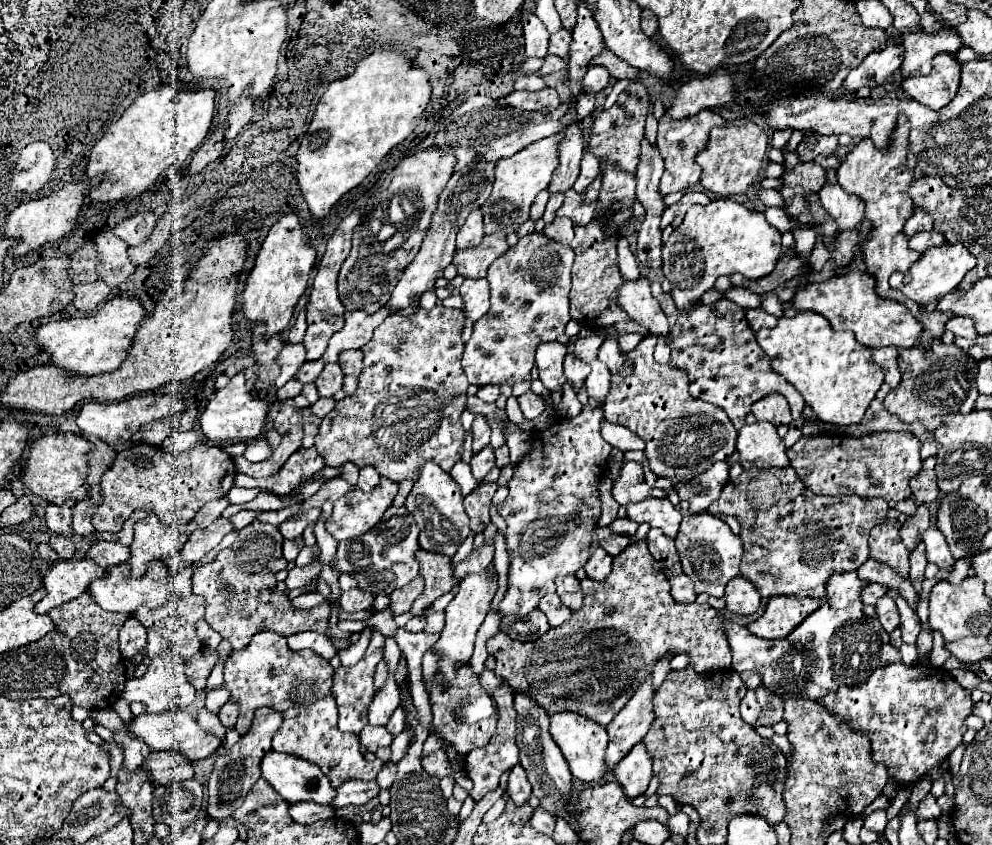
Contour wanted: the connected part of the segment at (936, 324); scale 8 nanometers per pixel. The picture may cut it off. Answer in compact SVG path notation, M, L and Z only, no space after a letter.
M901 115L893 133L893 141L887 153L879 151L871 139L861 139L853 151L847 155L847 159L841 163L841 167L837 169L837 181L839 185L847 191L847 193L855 193L859 199L863 199L865 203L865 219L871 223L871 229L867 233L865 239L861 239L861 255L863 255L863 263L867 267L867 273L875 275L875 293L881 299L891 299L891 301L899 301L903 303L911 313L915 313L915 317L919 319L919 323L923 323L923 333L919 335L919 343L917 347L923 347L925 351L931 351L931 343L935 341L935 337L943 335L943 325L947 319L954 317L952 313L943 313L941 311L927 312L921 309L921 305L917 305L915 301L909 301L907 297L903 297L899 291L889 287L889 275L895 271L907 273L907 269L919 261L919 253L909 249L909 237L903 233L903 223L911 217L913 213L913 201L909 197L909 187L913 181L913 171L903 169L905 167L905 157L909 153L907 149L907 135L909 135L909 123L907 119Z

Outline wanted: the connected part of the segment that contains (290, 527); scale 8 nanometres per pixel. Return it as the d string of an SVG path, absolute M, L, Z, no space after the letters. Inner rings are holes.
M311 509L311 511L307 511L307 513L299 515L299 517L293 519L293 521L281 523L281 525L279 525L279 531L281 531L283 539L297 539L297 537L301 537L303 531L305 531L305 527L311 525L311 523L315 523L315 521L319 519L319 515L321 515L321 509Z

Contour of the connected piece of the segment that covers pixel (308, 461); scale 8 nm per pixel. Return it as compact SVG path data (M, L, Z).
M315 447L299 449L299 451L295 451L295 455L291 455L285 461L285 465L275 475L265 477L265 479L256 479L245 474L237 474L234 485L246 489L265 489L265 491L271 491L271 493L277 493L277 495L287 495L303 479L315 475L323 467L325 467L323 457L317 455Z

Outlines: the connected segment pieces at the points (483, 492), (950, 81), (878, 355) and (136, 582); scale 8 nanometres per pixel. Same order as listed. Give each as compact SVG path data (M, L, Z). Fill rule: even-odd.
M481 481L479 487L475 487L475 491L471 491L465 499L463 499L463 505L465 505L465 511L471 519L469 527L471 527L471 533L481 533L487 525L489 525L489 507L491 507L491 497L495 495L497 491L497 483L487 483L487 481Z
M935 55L933 69L929 75L911 75L903 79L901 89L907 97L915 99L921 105L939 111L945 107L957 93L959 87L959 69L961 63L953 55Z
M881 347L881 349L873 351L873 361L883 369L885 383L891 387L897 387L897 383L901 379L901 373L897 367L897 355L899 355L897 347Z
M151 561L147 565L145 575L139 577L139 579L133 579L125 571L125 563L121 563L121 565L115 565L115 567L107 569L105 577L99 577L89 585L89 593L91 593L93 601L101 609L117 611L117 613L133 613L139 607L149 607L149 609L161 607L171 597L171 591L173 591L173 579L169 577L169 569L163 561Z

